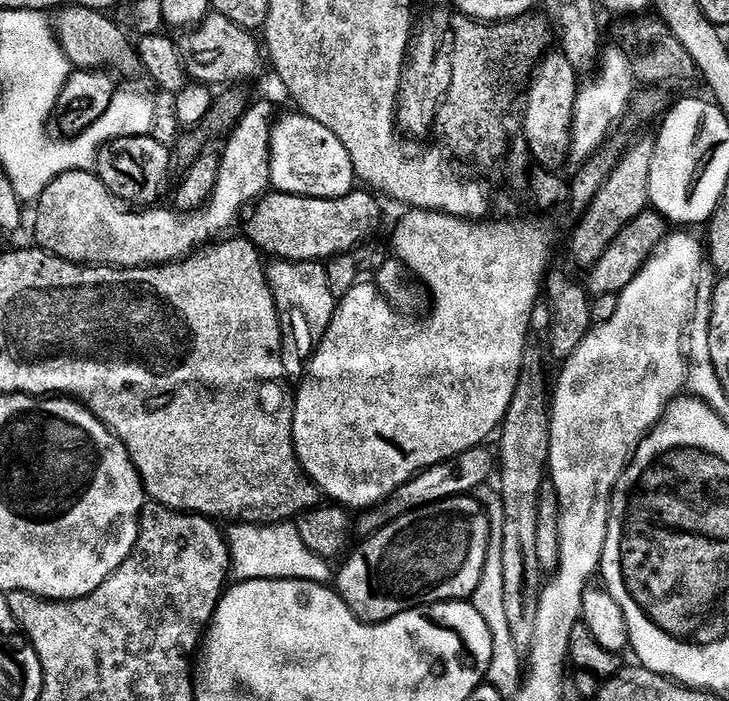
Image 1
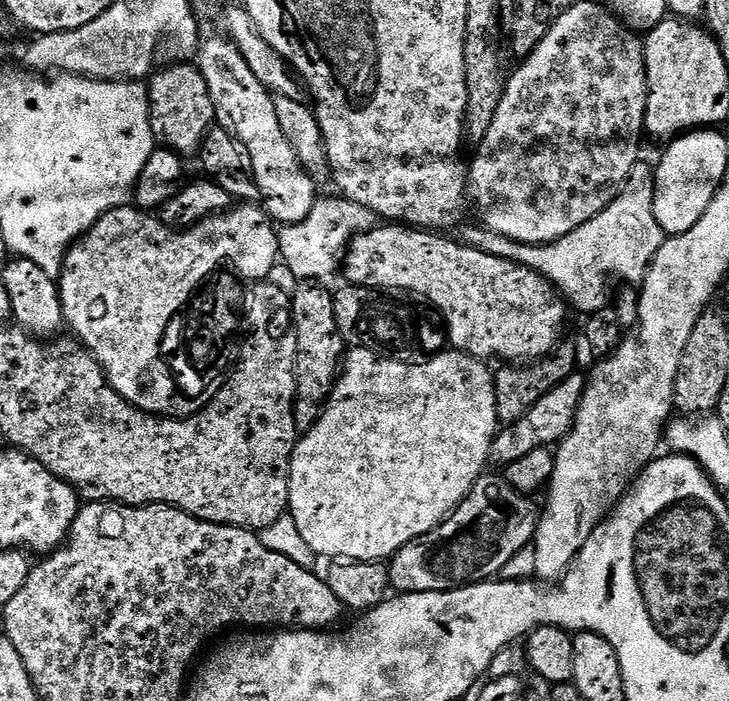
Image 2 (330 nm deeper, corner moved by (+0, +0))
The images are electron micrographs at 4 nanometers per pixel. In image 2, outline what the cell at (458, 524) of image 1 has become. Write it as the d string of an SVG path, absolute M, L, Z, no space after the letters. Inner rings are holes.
M485 474L478 478L471 494L456 507L434 530L414 538L402 550L398 550L388 564L388 579L397 593L449 592L464 588L468 584L487 582L495 577L518 554L518 550L529 547L536 538L538 508L531 504L527 495L520 493L507 483L503 475Z

